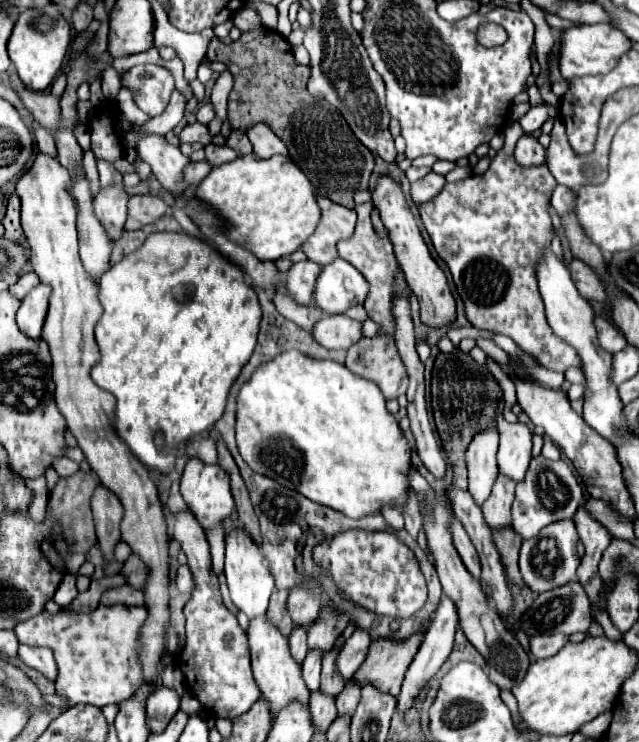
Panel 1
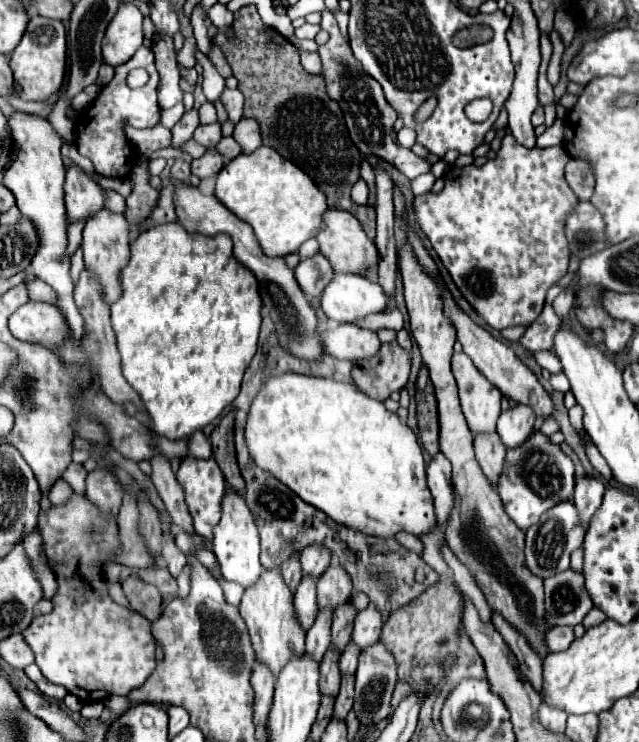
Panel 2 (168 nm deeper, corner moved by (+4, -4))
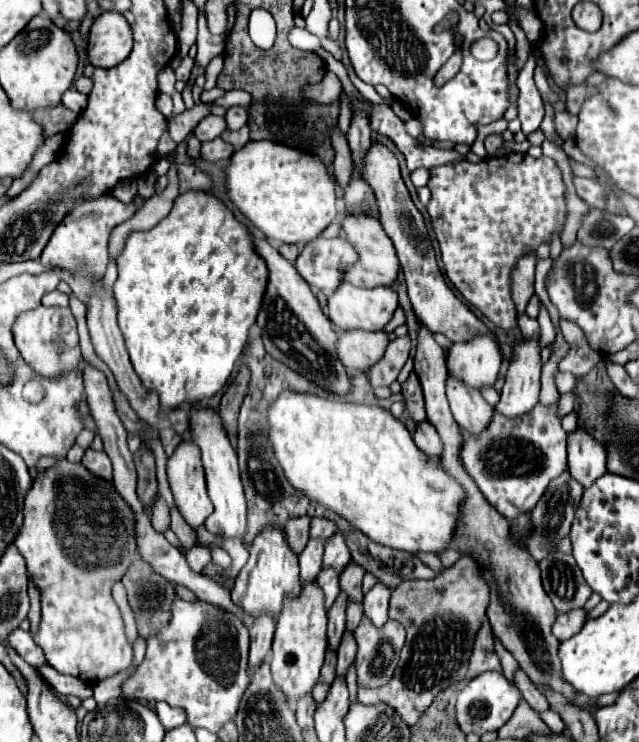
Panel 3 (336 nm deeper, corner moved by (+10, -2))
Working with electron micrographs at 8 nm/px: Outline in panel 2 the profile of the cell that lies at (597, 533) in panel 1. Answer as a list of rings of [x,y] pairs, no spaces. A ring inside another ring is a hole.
[[[578,478],[576,480],[576,492],[574,492],[574,504],[582,522],[582,528],[588,530],[592,516],[596,514],[596,510],[602,504],[602,496],[604,496],[606,488],[602,480],[596,478]]]

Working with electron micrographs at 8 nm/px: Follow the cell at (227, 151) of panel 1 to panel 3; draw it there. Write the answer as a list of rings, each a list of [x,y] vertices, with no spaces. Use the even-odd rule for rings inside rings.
[[[246,124],[246,126],[242,126],[242,128],[236,130],[236,132],[232,132],[232,130],[224,130],[224,132],[222,132],[222,140],[230,142],[230,144],[236,146],[236,148],[242,148],[242,146],[250,140],[250,126]]]

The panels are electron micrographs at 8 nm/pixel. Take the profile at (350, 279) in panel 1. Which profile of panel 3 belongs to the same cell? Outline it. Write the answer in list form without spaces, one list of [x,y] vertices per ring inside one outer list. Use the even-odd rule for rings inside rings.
[[[342,282],[340,288],[328,298],[328,318],[340,330],[384,330],[394,310],[398,308],[398,296],[392,288],[358,288],[350,282]]]

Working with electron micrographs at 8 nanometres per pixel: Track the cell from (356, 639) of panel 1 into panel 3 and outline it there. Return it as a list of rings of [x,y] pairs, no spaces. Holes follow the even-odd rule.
[[[378,582],[370,588],[370,592],[364,596],[364,614],[376,624],[382,626],[388,620],[388,600],[392,596],[392,590]]]

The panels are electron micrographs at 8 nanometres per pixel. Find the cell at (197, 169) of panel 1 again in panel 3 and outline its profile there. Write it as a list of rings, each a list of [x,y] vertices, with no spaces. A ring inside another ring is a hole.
[[[214,138],[214,140],[208,140],[208,142],[202,144],[202,156],[208,162],[230,158],[232,154],[234,154],[234,146],[228,144],[228,142],[224,142],[222,138]]]

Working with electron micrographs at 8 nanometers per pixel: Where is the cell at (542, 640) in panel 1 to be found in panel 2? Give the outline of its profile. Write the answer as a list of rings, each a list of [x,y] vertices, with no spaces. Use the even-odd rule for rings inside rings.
[[[556,626],[546,634],[546,646],[550,652],[566,650],[572,640],[574,640],[574,634],[572,634],[572,628],[568,626]]]

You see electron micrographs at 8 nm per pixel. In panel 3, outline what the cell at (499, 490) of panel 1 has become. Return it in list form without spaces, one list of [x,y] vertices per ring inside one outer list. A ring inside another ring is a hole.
[[[448,374],[446,396],[450,402],[450,410],[454,414],[454,420],[460,424],[460,428],[474,434],[480,434],[486,428],[494,408],[482,398],[478,390],[462,384],[462,380]]]

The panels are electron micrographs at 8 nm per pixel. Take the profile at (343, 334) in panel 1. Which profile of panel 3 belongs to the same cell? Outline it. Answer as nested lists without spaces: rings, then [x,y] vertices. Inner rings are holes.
[[[348,330],[340,334],[338,340],[338,358],[344,362],[350,372],[366,372],[374,366],[388,346],[386,332],[366,332],[366,330]]]

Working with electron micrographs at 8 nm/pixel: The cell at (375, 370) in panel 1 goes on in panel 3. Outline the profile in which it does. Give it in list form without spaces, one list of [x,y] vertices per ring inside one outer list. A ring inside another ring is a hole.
[[[408,336],[392,340],[388,344],[386,354],[382,356],[382,360],[376,362],[374,368],[370,368],[366,372],[368,378],[370,378],[370,384],[374,388],[378,388],[378,386],[390,386],[398,378],[402,366],[406,364],[406,360],[410,356],[410,350],[412,350],[412,340]]]

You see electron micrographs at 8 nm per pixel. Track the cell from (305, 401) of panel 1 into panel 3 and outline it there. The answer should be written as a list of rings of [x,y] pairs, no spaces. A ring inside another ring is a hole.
[[[286,390],[270,406],[268,436],[290,484],[318,504],[344,516],[374,542],[408,554],[440,554],[450,546],[466,490],[442,468],[440,456],[426,456],[416,448],[408,428],[388,410],[364,404],[330,402]]]

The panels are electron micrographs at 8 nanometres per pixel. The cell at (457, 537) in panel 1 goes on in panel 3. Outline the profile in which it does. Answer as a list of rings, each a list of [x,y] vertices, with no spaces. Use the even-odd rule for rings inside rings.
[[[428,420],[416,424],[414,442],[426,454],[442,454],[442,440],[440,440],[436,428]]]

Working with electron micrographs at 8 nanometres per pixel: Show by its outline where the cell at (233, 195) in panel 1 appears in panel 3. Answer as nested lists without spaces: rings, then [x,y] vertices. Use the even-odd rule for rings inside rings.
[[[250,140],[246,146],[234,152],[232,164],[226,170],[226,186],[232,202],[246,214],[246,218],[264,232],[268,240],[298,244],[314,240],[338,214],[336,206],[336,180],[328,174],[326,164],[312,152],[304,152],[292,146],[276,144],[276,142],[254,142]]]

